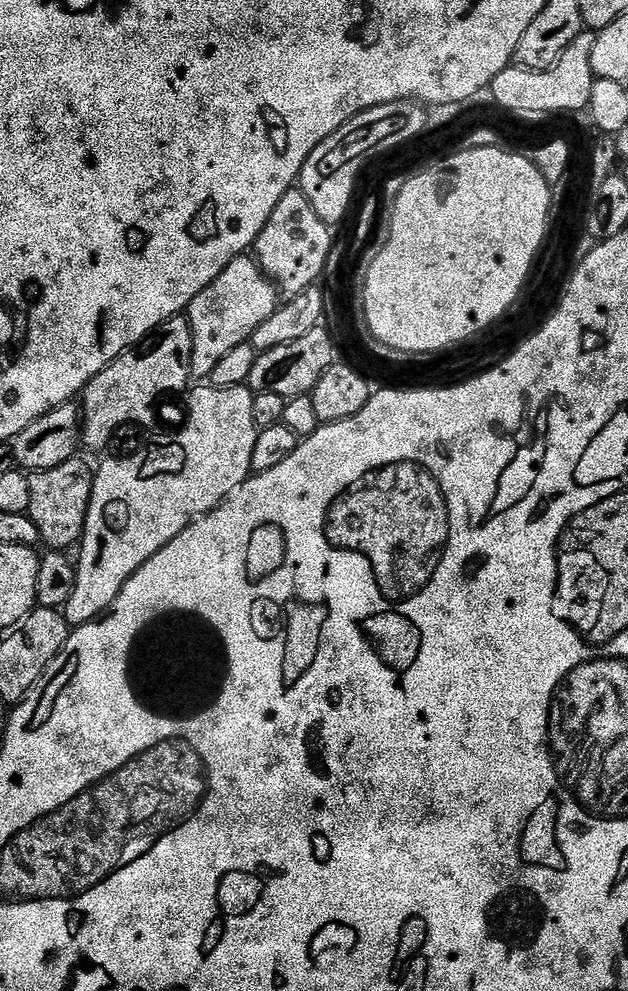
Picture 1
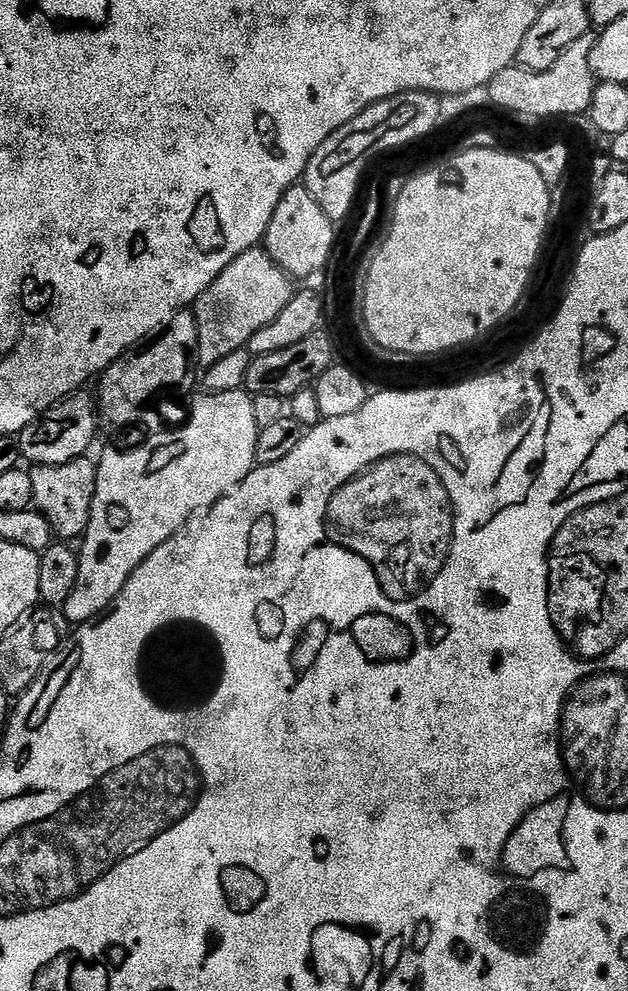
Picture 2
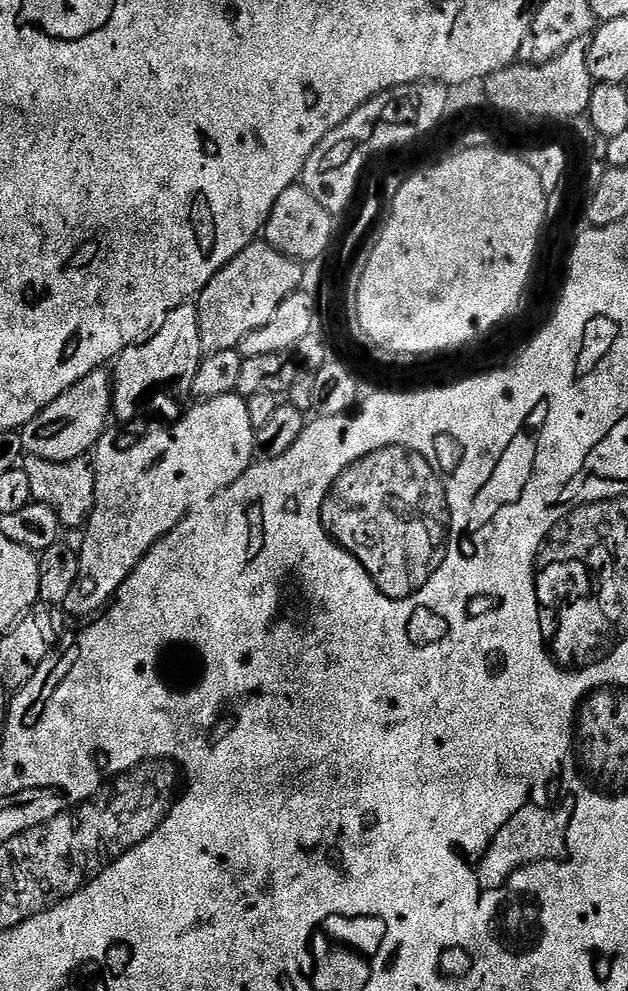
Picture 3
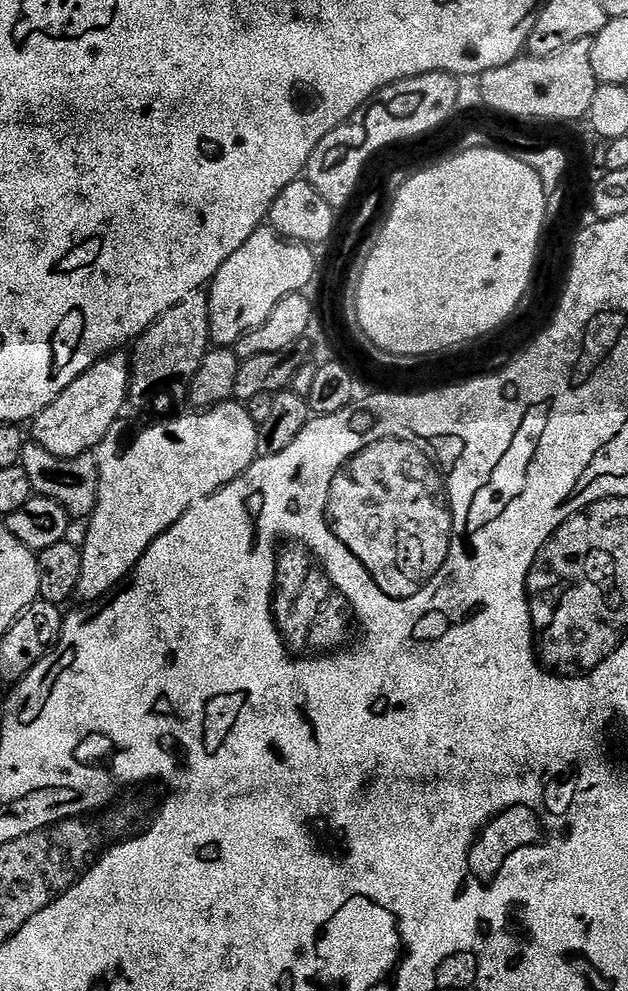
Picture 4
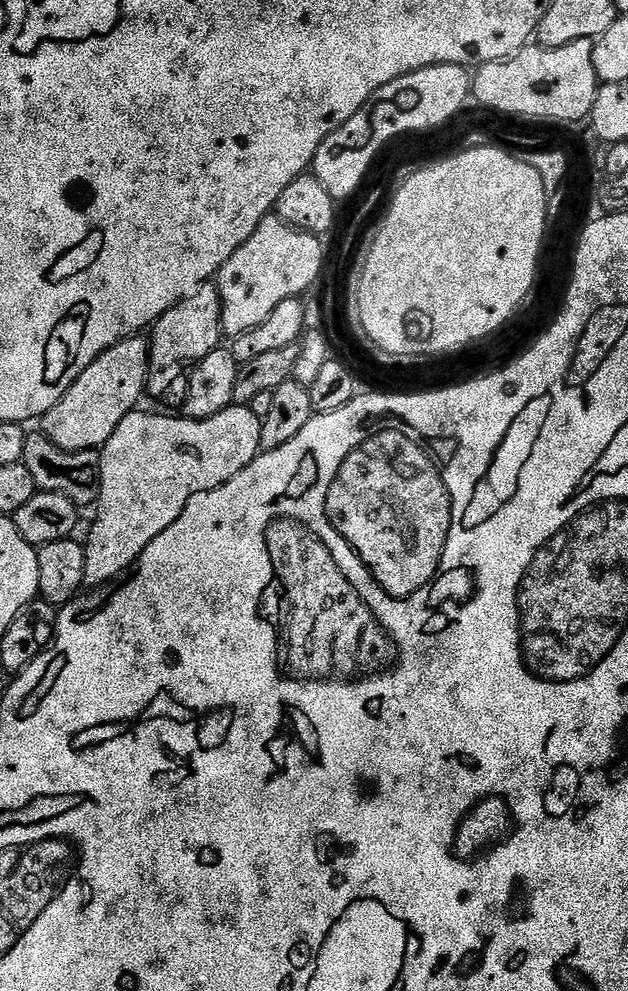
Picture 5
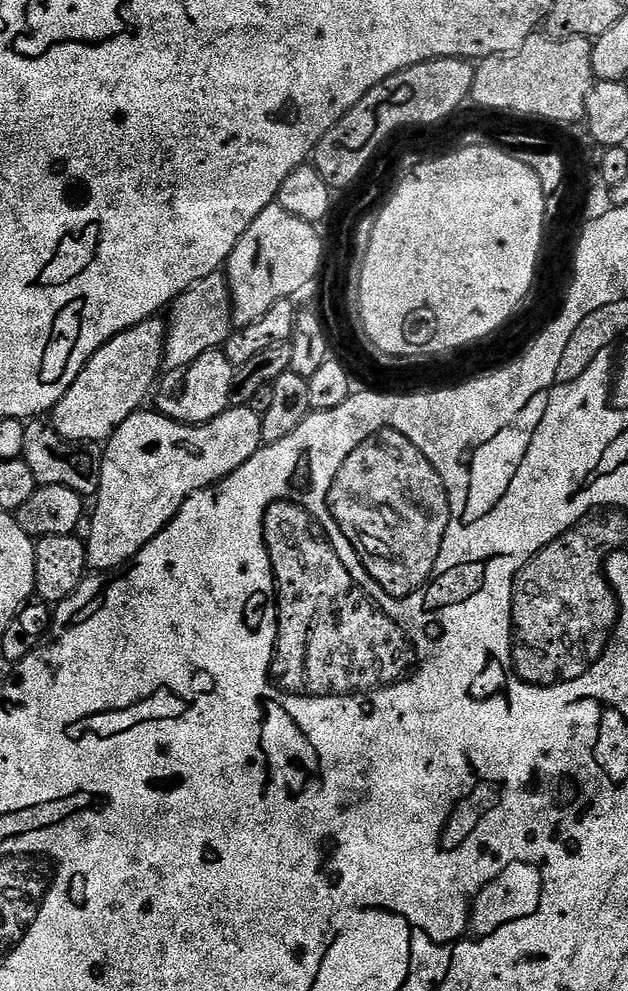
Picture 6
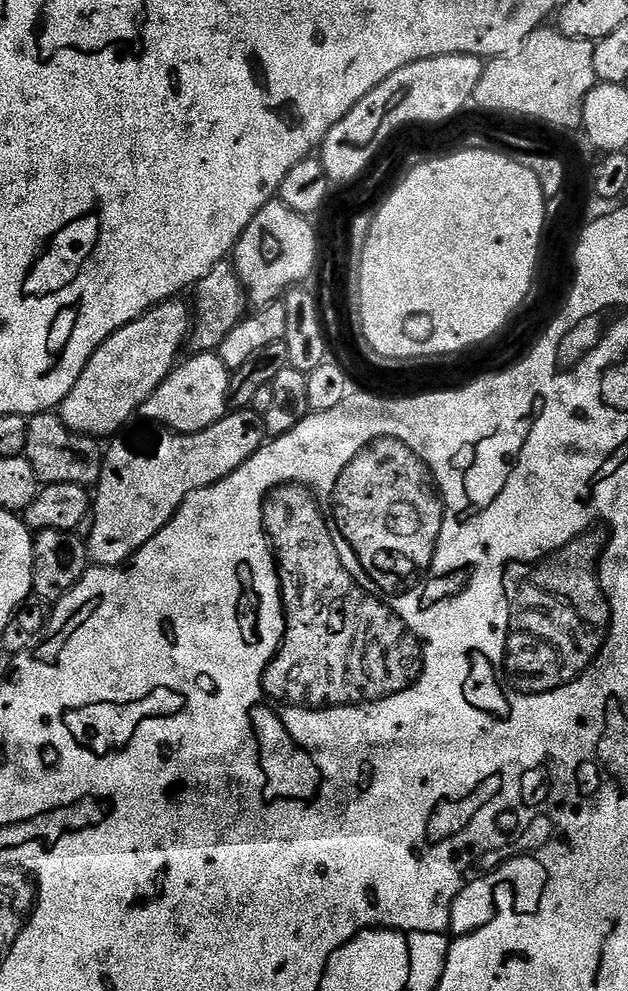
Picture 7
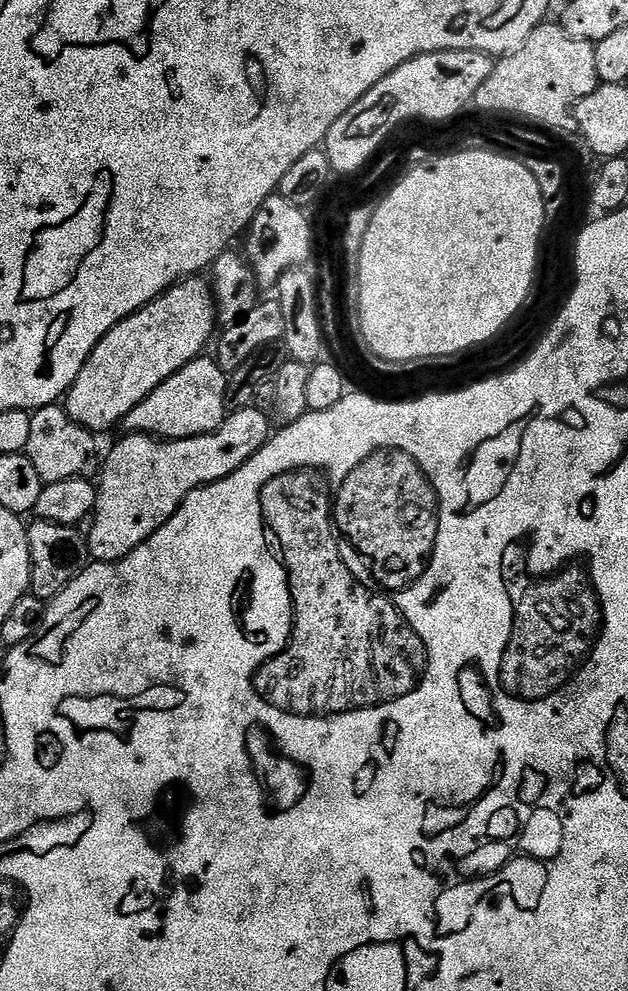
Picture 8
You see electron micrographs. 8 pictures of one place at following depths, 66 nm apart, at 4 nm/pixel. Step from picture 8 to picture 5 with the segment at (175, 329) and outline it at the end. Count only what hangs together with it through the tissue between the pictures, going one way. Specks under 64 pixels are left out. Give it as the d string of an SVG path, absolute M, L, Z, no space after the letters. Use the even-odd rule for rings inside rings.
M143 335L131 336L106 350L58 398L58 402L42 417L44 437L62 450L100 450L118 430L118 422L126 414L137 411L140 399L145 399L148 387L149 341Z

